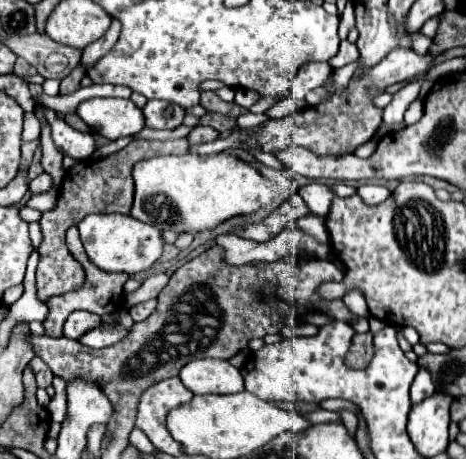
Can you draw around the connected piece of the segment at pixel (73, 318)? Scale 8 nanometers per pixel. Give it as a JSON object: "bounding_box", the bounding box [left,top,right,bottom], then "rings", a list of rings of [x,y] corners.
{"bounding_box":[63,311,103,339],"rings":[[[73,311],[67,317],[67,321],[65,321],[63,335],[69,337],[69,339],[79,339],[87,331],[91,331],[95,327],[101,327],[101,323],[103,323],[101,317],[95,315],[95,313],[89,313],[89,311]]]}

